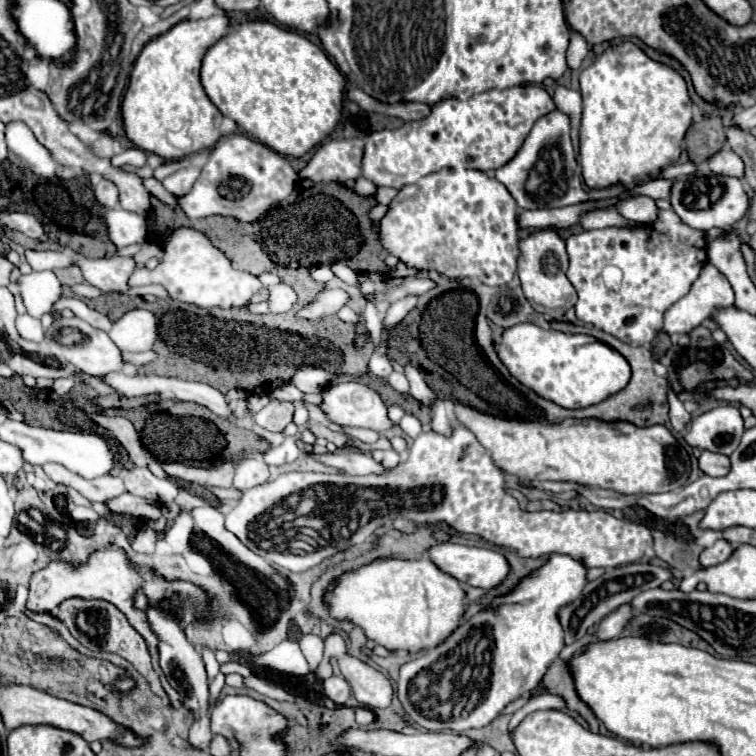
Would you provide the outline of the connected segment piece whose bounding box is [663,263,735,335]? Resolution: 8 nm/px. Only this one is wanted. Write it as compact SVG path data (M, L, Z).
M711 263L704 265L691 291L671 305L665 313L665 331L671 333L689 333L705 319L711 317L713 309L729 307L735 303L735 293L725 281L725 275Z

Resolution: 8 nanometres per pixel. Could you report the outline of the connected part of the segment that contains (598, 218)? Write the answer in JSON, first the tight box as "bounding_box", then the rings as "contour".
{"bounding_box":[581,209,641,229],"contour":[[[595,209],[583,215],[581,219],[583,229],[605,229],[605,227],[641,227],[641,223],[623,217],[617,209]]]}

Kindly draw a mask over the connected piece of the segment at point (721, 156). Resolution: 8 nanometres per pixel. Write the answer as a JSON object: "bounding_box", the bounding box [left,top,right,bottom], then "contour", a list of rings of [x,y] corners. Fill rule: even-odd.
{"bounding_box":[707,149,743,179],"contour":[[[721,149],[717,151],[713,157],[707,159],[709,169],[713,169],[715,173],[725,173],[729,177],[741,177],[743,179],[743,165],[741,159],[729,151],[729,149]]]}

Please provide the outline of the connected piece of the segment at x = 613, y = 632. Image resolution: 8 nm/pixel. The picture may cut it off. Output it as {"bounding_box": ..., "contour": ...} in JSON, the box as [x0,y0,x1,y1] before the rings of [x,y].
{"bounding_box":[597,605,633,639],"contour":[[[623,605],[621,609],[609,613],[599,625],[597,625],[597,637],[599,639],[615,639],[627,625],[627,621],[633,617],[631,605]]]}

